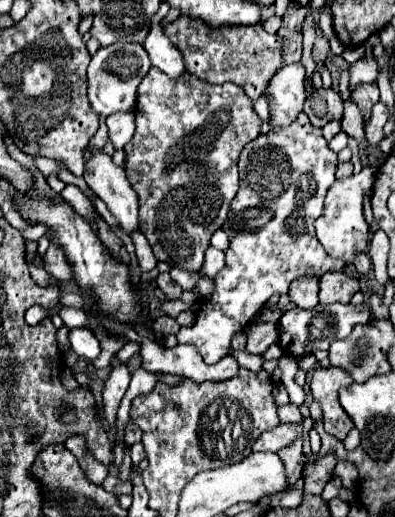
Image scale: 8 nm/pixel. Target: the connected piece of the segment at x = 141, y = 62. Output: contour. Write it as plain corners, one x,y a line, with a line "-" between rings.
112,43
108,47
100,47
88,65
88,99
92,109
98,115
108,117
116,111
132,111
136,105
136,89
142,77
150,69
148,53
144,53
142,45
136,43

